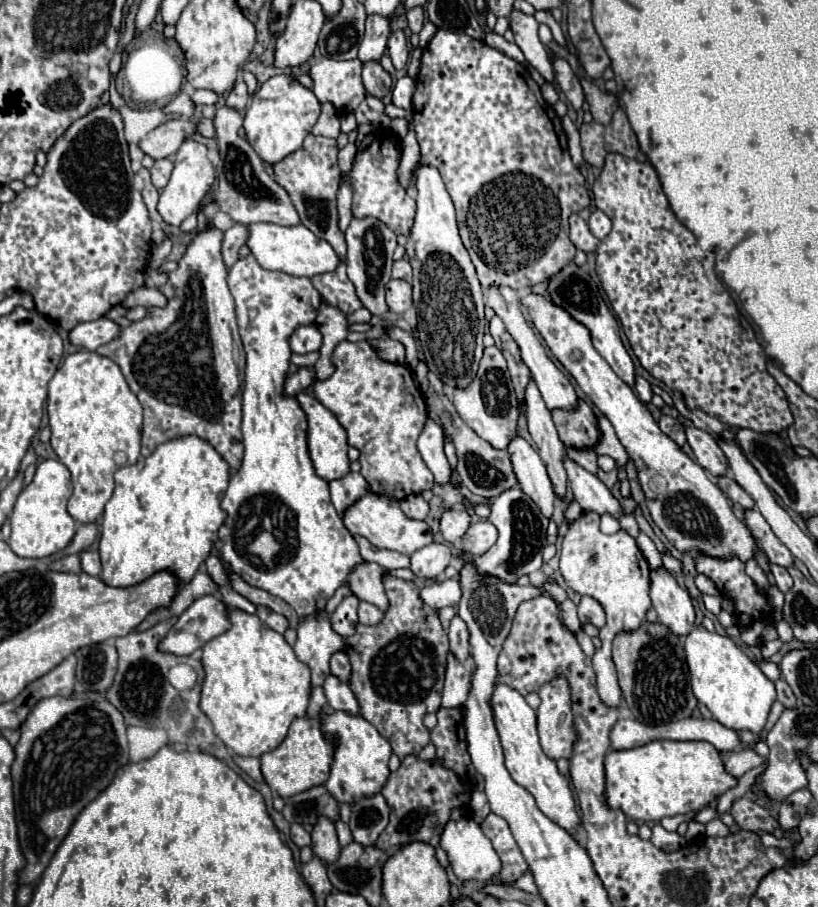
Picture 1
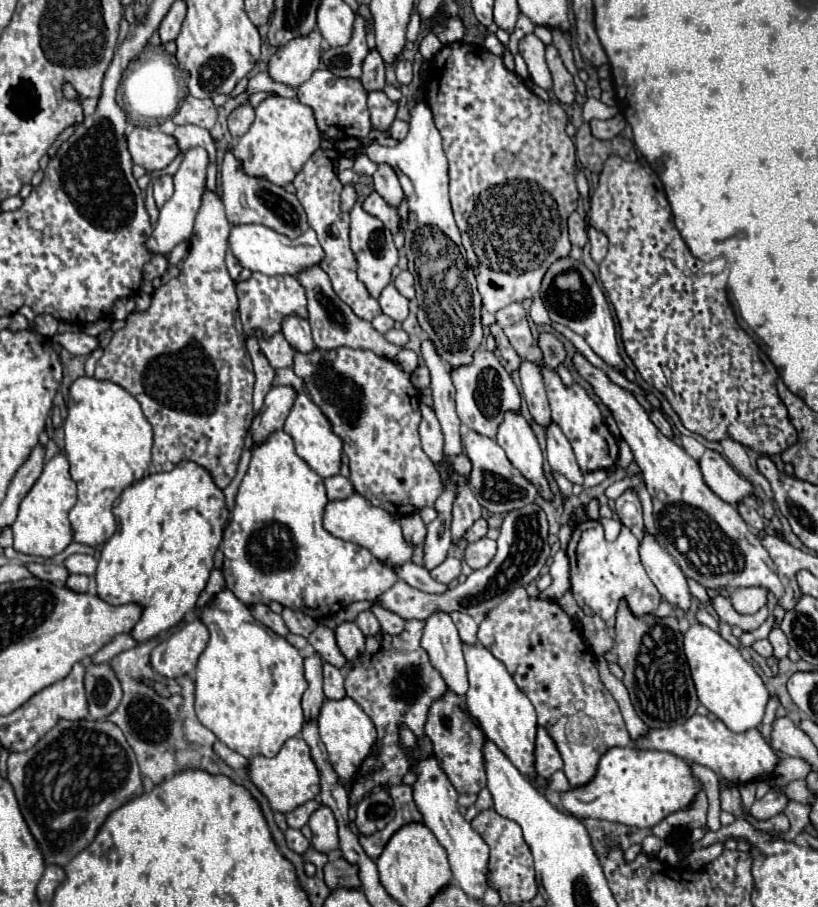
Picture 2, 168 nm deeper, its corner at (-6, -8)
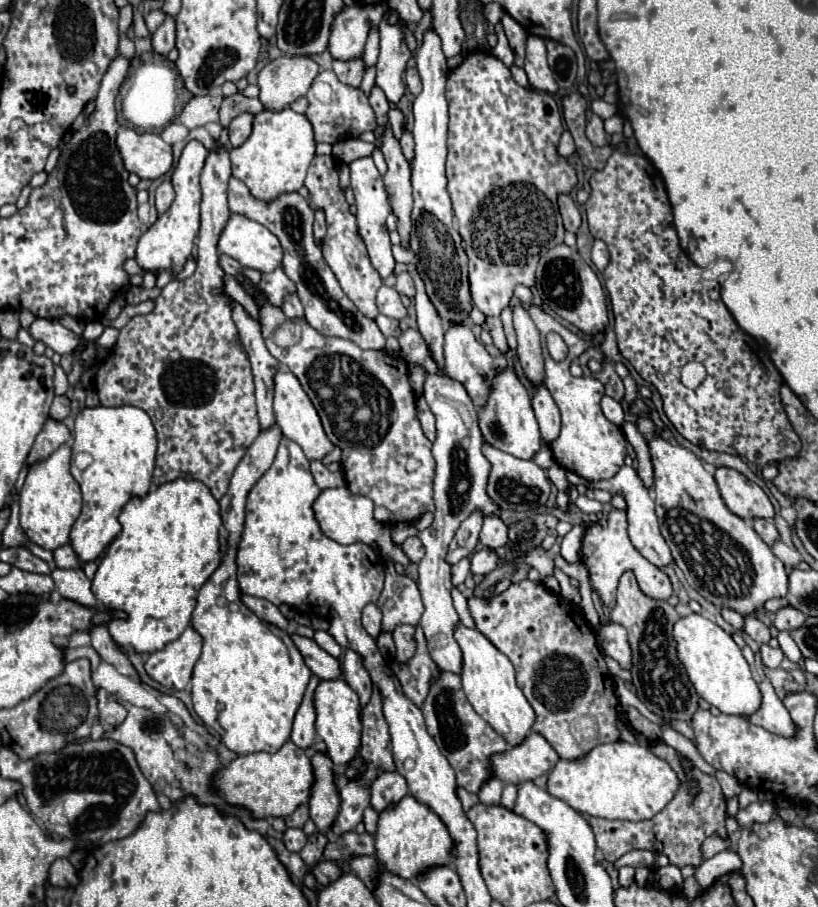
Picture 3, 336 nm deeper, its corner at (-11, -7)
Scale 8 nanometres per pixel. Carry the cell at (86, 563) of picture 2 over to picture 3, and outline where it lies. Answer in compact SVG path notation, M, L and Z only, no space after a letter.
M70 544L66 546L60 546L56 552L54 552L54 562L58 568L82 568L84 564L80 562L80 558L76 556L76 552L72 550Z

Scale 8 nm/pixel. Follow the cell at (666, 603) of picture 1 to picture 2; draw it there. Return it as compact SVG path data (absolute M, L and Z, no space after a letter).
M647 531L639 541L639 555L649 579L655 583L663 599L681 611L689 609L691 595L683 571L673 561L673 557L661 547L661 543Z

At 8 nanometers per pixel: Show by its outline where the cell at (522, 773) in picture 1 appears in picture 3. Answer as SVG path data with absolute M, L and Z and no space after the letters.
M460 624L454 636L462 648L460 678L462 678L462 686L464 686L464 694L468 702L472 704L476 714L480 714L492 726L494 732L498 732L500 736L504 736L504 740L508 740L510 746L522 744L536 722L536 712L516 684L512 662L478 630L472 630Z

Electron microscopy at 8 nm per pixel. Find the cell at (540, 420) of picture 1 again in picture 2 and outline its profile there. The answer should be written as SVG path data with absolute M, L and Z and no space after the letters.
M521 361L519 377L521 377L523 397L525 397L527 405L529 405L529 413L533 415L533 419L537 423L547 425L547 421L551 421L551 411L549 411L549 405L547 405L541 367L531 363L531 361Z

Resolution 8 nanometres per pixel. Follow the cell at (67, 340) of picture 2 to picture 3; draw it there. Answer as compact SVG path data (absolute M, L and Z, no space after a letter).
M36 318L28 332L34 340L40 338L48 348L52 348L58 354L70 354L80 346L80 336L64 328L58 320Z

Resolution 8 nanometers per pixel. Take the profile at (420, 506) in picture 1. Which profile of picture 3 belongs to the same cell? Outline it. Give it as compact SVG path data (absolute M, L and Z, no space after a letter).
M410 536L404 540L402 544L402 550L406 552L406 556L412 560L412 562L420 562L422 556L424 556L424 550L422 550L422 542L418 536Z

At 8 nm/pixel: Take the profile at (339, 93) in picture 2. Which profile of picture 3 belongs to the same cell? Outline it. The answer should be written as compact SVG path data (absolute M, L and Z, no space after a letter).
M332 70L320 72L308 94L308 110L306 116L312 122L314 128L314 138L316 142L328 142L336 144L340 136L360 136L366 130L376 130L376 116L372 112L372 106L368 104L368 96L360 88L348 88L348 84L342 84Z

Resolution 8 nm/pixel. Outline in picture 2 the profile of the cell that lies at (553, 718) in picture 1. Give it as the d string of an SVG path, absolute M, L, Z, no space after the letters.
M539 727L537 741L535 741L535 775L547 779L561 767L563 767L563 761L559 757L555 743L551 741L549 733L543 727Z

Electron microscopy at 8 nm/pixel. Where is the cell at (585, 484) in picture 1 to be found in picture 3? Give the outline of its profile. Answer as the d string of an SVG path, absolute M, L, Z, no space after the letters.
M540 386L538 390L534 390L532 408L534 408L536 420L540 424L544 446L548 448L548 444L552 440L556 440L556 436L560 436L560 410L554 404L554 400L552 400L550 392L546 390L546 386Z

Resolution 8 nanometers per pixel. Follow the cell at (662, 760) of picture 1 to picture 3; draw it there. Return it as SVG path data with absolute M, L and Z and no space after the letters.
M600 744L580 760L560 760L548 776L548 792L580 814L608 820L650 820L676 796L680 778L644 744Z

